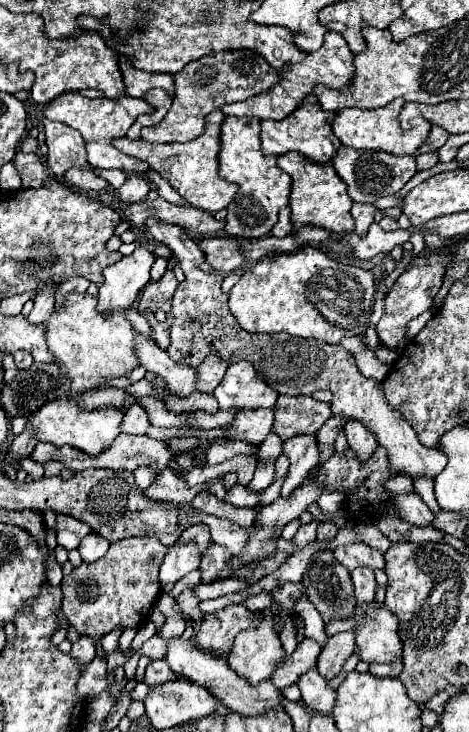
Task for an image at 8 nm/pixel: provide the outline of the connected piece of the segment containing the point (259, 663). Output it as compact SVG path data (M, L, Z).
M260 614L258 620L260 624L256 628L248 628L236 636L228 656L230 668L252 686L270 680L276 664L284 660L284 648L274 630L274 622L264 614Z

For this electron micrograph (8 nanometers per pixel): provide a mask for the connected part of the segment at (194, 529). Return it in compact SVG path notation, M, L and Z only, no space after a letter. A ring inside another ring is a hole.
M204 524L190 526L180 534L176 544L188 544L188 540L192 540L192 544L196 544L200 548L200 552L204 554L208 550L208 544L210 544L210 530Z

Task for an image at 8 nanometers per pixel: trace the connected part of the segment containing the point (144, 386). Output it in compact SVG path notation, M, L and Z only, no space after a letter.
M142 378L142 380L138 380L136 384L126 386L126 392L130 392L130 394L142 398L142 396L150 396L150 394L154 392L154 386L152 386L152 382L148 382L146 378Z

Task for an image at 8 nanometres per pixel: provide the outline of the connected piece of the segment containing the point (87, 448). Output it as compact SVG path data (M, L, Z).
M58 398L58 400L44 404L44 408L40 408L40 412L32 414L32 426L34 426L36 438L40 442L52 442L56 446L68 444L86 454L96 456L96 454L104 452L104 448L110 448L114 438L120 434L122 418L124 418L124 412L120 408L102 408L102 410L86 412L86 410L80 410L74 400Z

